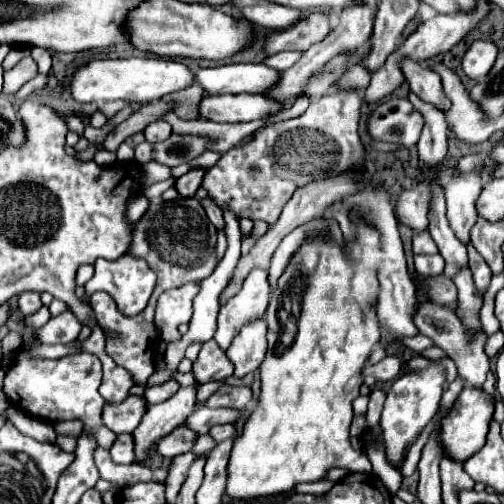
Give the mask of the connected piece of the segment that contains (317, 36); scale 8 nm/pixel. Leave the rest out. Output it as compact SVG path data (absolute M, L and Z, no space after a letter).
M309 14L301 18L291 28L273 32L267 42L267 54L277 54L281 50L307 50L315 42L323 40L331 32L331 22L325 14Z

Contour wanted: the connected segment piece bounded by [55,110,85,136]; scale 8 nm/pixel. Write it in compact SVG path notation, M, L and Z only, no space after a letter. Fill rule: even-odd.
M55 110L55 112L65 120L69 130L76 132L79 136L84 135L85 126L79 117L64 114L63 112L60 112L58 110Z

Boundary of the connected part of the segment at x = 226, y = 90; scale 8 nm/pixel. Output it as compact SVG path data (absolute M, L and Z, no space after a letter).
M229 64L217 68L197 70L195 80L211 94L257 94L273 88L281 76L275 68L265 64Z

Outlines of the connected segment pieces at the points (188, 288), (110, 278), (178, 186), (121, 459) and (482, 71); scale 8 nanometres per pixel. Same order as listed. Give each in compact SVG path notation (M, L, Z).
M185 284L173 290L167 290L159 296L155 308L155 325L163 341L179 340L179 324L187 324L191 320L191 302L197 296L199 284Z
M121 256L117 260L97 260L95 262L95 274L93 278L85 284L87 296L91 296L93 292L107 292L117 304L120 312L125 316L135 316L139 312L143 312L143 308L147 306L147 300L155 288L155 272L149 268L149 264L141 258L133 258L133 256Z
M191 170L187 172L185 176L177 178L175 180L175 190L181 194L181 196L195 196L201 180L203 180L203 170Z
M119 434L111 446L111 458L115 464L133 464L133 434Z
M475 40L463 56L463 72L473 80L483 80L495 64L499 48L493 42Z

